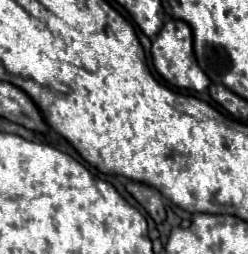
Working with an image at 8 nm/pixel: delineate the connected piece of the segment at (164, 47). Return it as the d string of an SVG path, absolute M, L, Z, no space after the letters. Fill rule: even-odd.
M170 20L170 22L166 22L162 26L162 30L158 32L158 36L152 42L152 64L154 64L156 72L164 80L168 80L172 86L194 90L194 92L202 92L210 84L208 76L200 70L200 66L198 66L198 62L194 58L192 28L184 20Z

